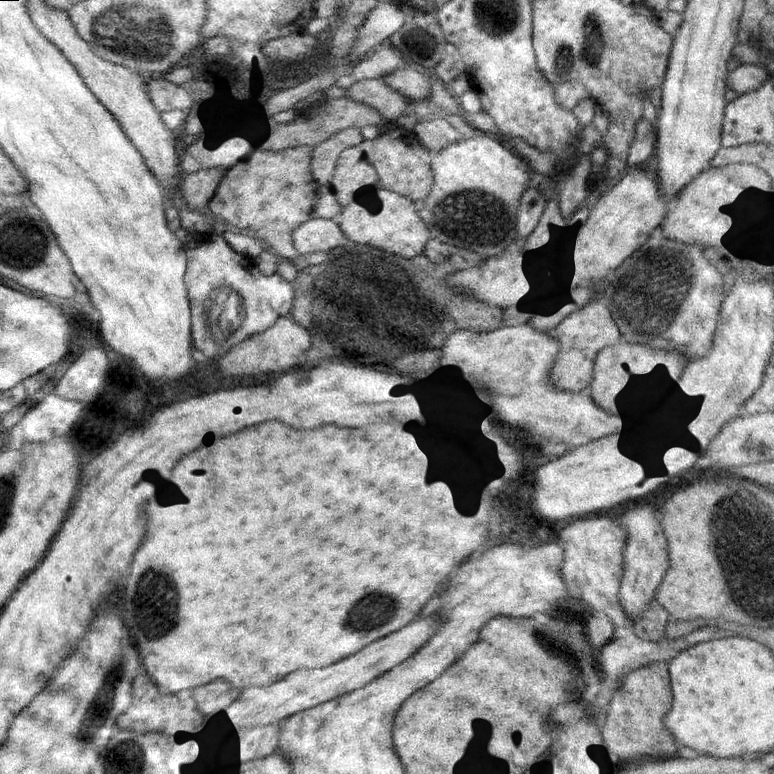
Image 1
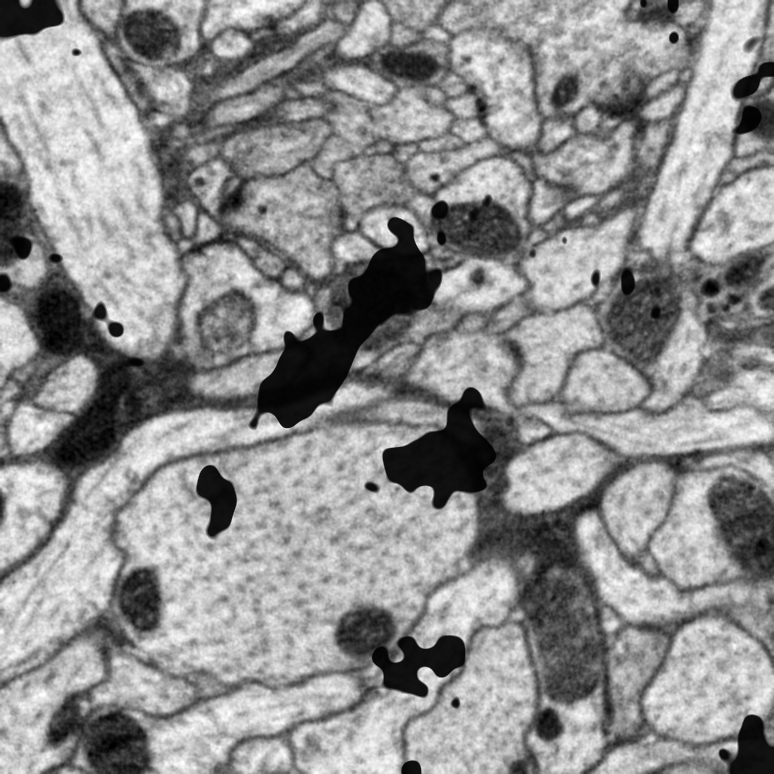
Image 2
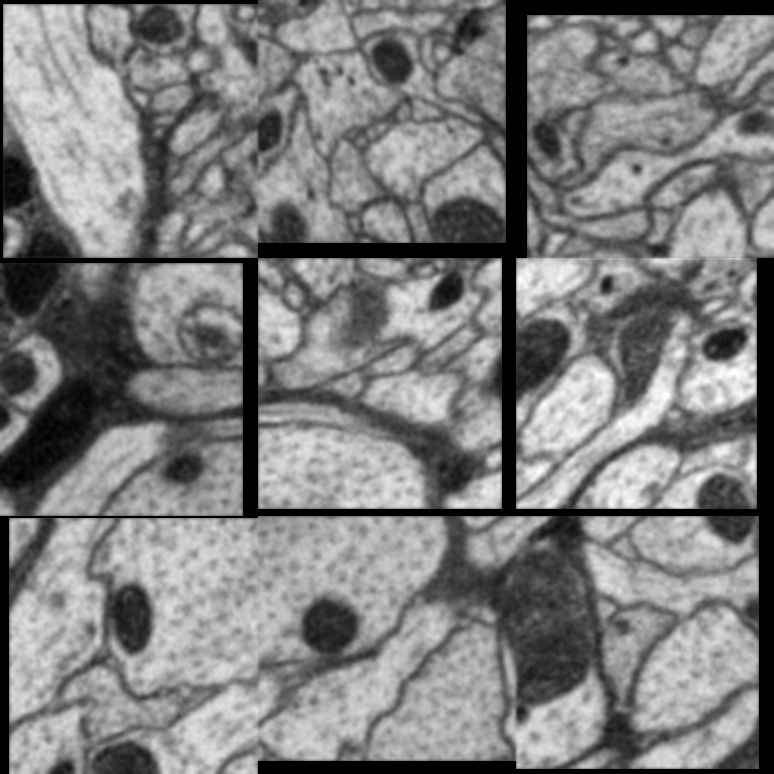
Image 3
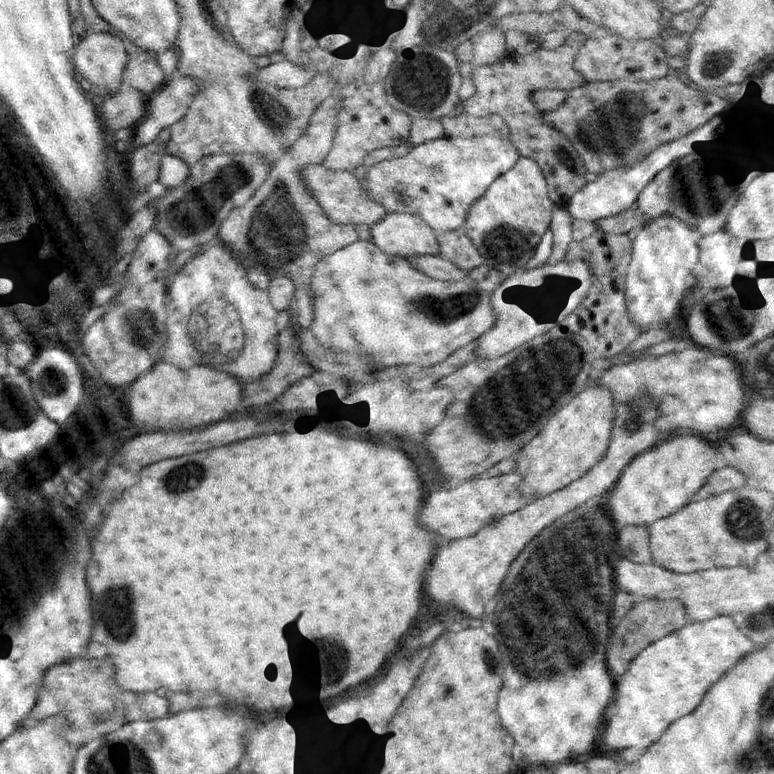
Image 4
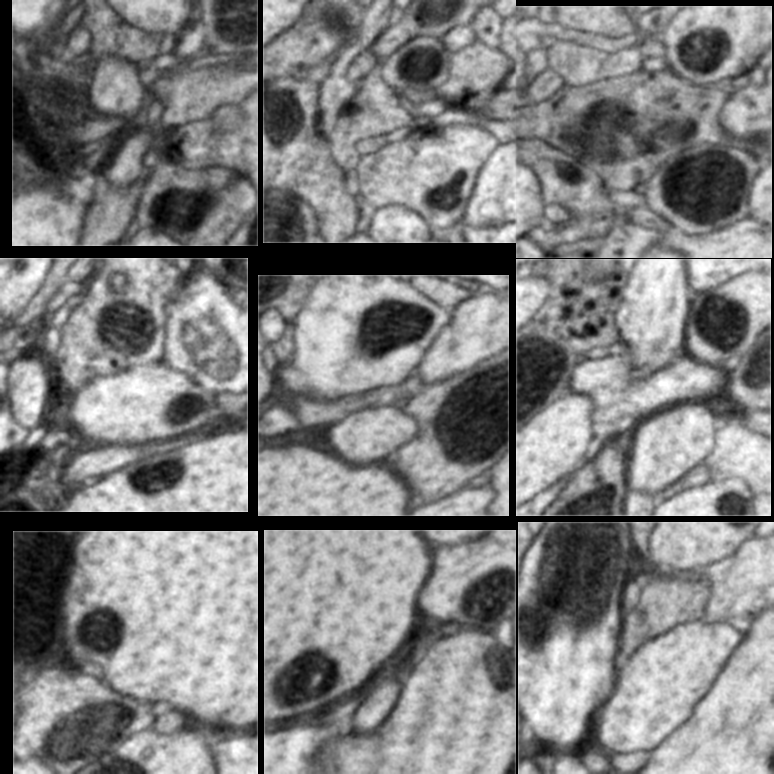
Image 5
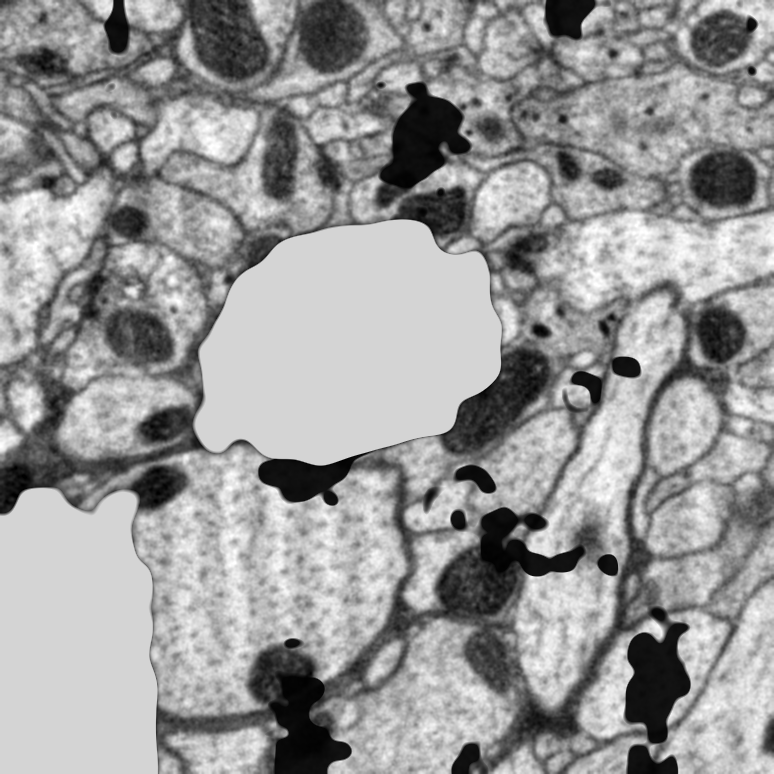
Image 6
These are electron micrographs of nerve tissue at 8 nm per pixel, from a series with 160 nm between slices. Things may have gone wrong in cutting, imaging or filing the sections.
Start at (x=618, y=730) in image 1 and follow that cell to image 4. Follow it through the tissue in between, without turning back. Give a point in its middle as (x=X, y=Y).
(x=652, y=619)

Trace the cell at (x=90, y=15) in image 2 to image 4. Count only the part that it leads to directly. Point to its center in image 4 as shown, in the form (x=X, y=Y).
(x=101, y=58)

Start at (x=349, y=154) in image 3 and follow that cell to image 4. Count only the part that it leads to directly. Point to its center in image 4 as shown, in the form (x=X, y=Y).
(x=343, y=196)

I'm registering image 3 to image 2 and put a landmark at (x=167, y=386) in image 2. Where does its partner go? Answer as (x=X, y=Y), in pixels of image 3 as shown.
(x=145, y=379)

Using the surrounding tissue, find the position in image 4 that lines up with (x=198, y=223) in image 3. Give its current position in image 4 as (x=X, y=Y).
(x=183, y=222)

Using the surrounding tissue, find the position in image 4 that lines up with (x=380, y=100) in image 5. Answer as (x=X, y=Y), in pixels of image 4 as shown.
(x=381, y=116)

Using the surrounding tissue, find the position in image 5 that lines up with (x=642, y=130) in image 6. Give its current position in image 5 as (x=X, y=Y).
(x=640, y=136)

